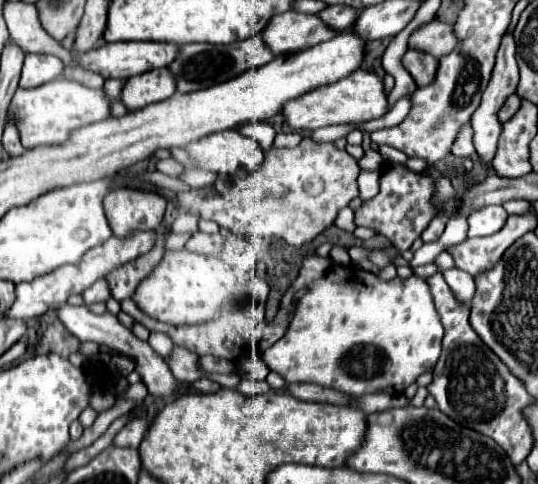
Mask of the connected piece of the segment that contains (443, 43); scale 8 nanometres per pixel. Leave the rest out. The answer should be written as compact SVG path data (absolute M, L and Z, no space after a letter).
M432 20L430 24L424 24L422 28L412 32L408 46L416 50L424 50L436 58L442 58L458 46L458 38L454 34L452 24Z

